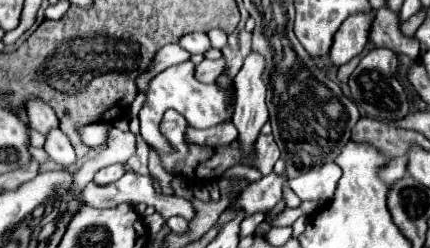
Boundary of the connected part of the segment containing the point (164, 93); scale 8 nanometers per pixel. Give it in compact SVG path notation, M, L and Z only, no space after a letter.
M184 61L180 65L168 67L166 71L158 73L150 81L148 99L140 111L140 135L144 137L144 141L150 147L156 147L160 153L174 153L174 147L168 143L168 139L158 129L166 109L176 109L178 113L182 113L186 117L188 125L192 125L196 129L214 127L218 123L226 123L232 119L236 95L230 89L220 87L218 83L200 83L194 75L194 69L196 69L196 65L192 61Z

